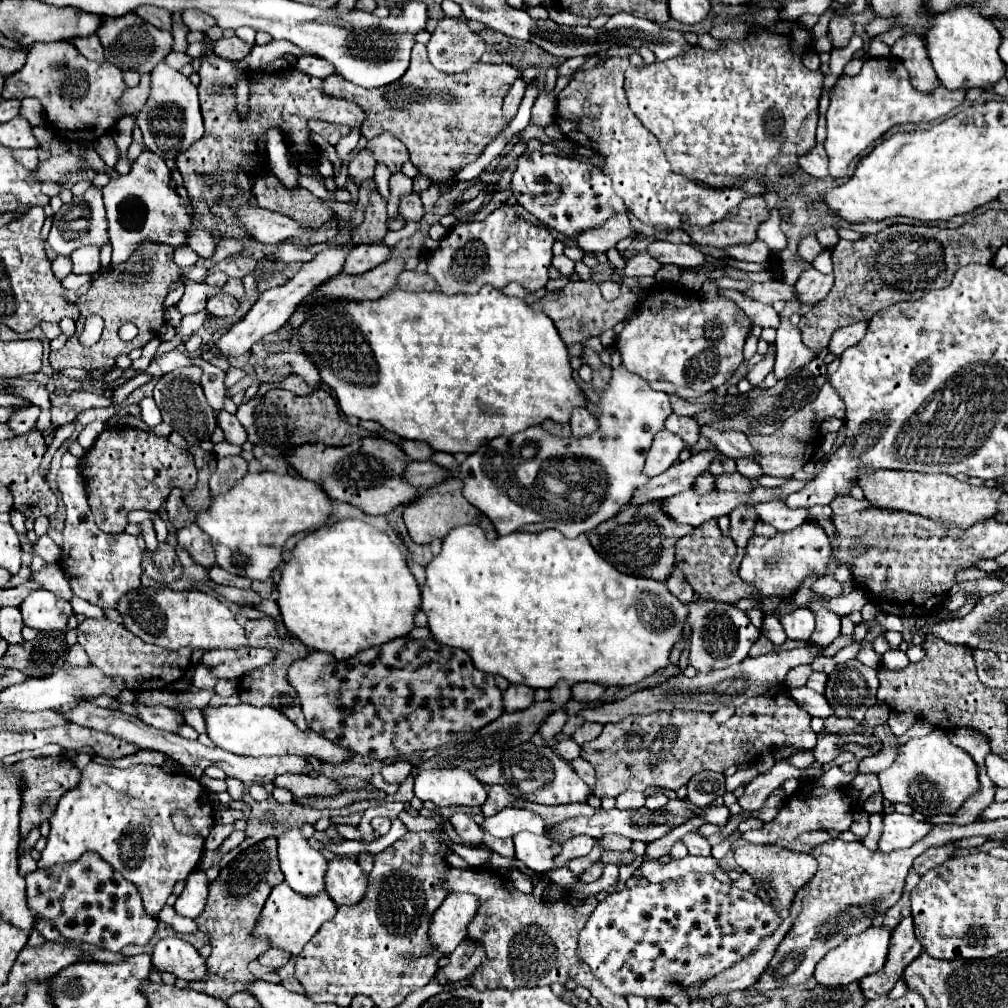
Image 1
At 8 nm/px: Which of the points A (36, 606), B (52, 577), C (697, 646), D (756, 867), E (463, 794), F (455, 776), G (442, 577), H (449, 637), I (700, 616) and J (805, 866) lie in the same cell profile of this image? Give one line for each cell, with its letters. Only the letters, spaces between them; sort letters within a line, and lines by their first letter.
A
B
C I
D J
E F
G H

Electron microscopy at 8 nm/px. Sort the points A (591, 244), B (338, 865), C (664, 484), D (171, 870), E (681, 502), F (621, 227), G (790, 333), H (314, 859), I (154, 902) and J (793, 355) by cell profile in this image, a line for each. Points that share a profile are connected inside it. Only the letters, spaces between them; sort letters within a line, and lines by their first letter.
A F
B
C
D I
E
G J
H

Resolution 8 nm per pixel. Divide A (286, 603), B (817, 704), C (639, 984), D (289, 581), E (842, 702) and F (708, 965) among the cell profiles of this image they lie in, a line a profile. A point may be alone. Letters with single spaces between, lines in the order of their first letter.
A D
B
C F
E

